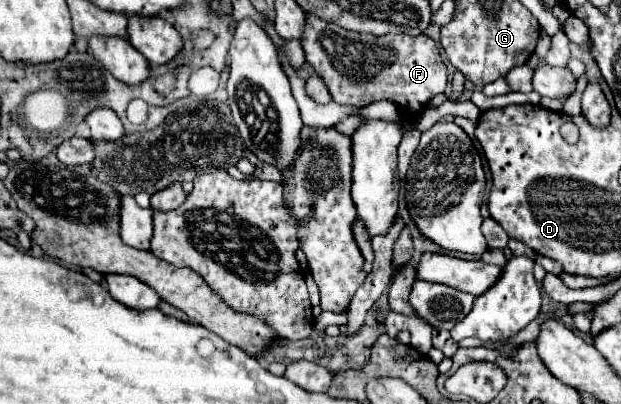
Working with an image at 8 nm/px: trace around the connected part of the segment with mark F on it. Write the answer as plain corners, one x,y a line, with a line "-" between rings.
306,16
302,38
306,62
324,80
336,104
362,108
376,100
394,102
408,118
416,118
436,94
446,90
448,70
432,38
408,34
358,34

